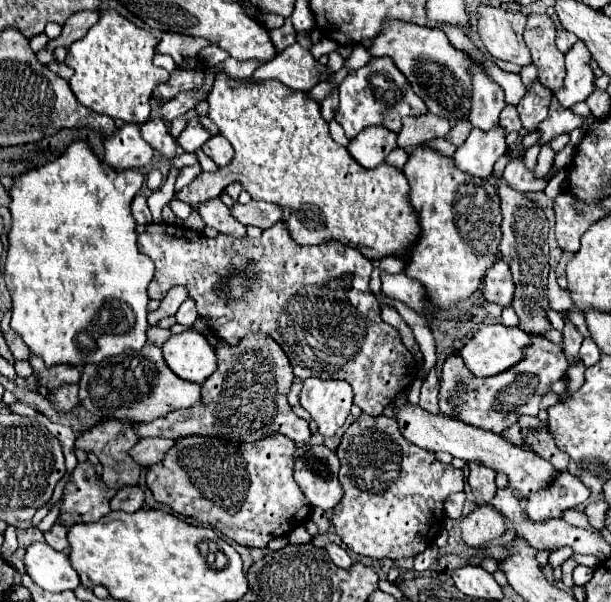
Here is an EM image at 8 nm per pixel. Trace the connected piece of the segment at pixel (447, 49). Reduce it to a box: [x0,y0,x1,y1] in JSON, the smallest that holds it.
[366,20,472,124]

